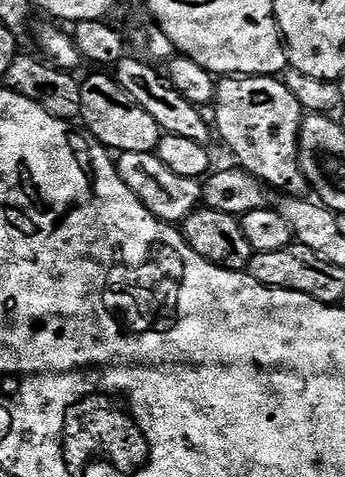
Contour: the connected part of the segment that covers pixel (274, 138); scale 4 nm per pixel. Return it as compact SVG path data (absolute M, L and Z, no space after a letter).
M225 76L216 83L215 109L215 132L216 129L220 132L220 137L228 144L229 151L236 156L235 164L239 168L259 179L269 190L281 189L281 194L289 197L307 198L309 196L310 186L306 175L302 175L302 167L298 159L300 124L304 122L306 110L298 103L298 99L294 99L292 92L284 86L283 80L276 77Z

